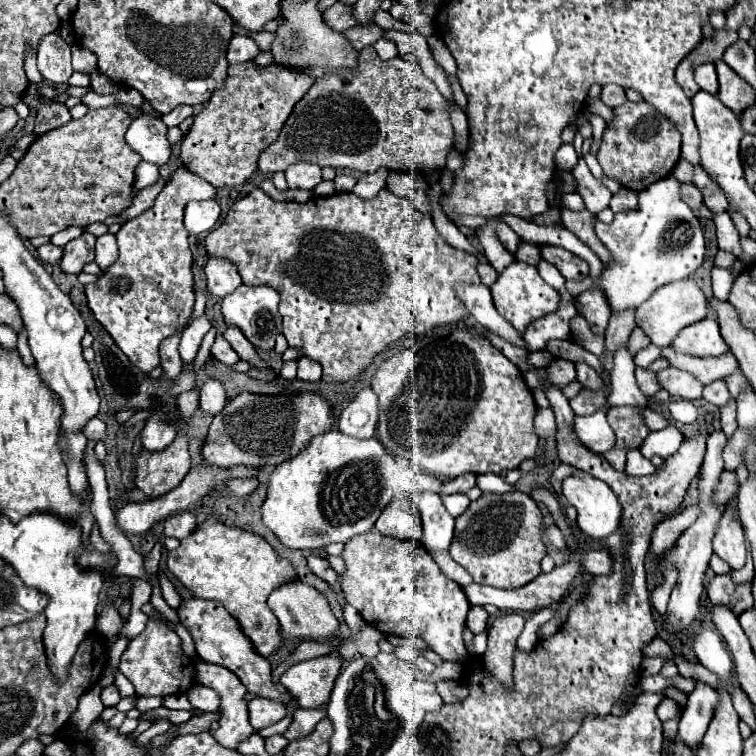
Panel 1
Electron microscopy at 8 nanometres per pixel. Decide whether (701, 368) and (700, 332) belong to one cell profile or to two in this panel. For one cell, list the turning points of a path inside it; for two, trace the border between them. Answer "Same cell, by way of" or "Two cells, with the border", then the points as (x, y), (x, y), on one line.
Two cells, with the border (669, 348), (671, 348), (673, 351), (679, 352), (680, 354), (687, 354), (702, 358), (720, 357), (721, 355), (724, 355), (729, 349)

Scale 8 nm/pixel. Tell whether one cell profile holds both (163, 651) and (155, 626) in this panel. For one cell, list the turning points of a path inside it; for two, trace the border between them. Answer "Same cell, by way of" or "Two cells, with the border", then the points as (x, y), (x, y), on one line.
Same cell, by way of (154, 641)

